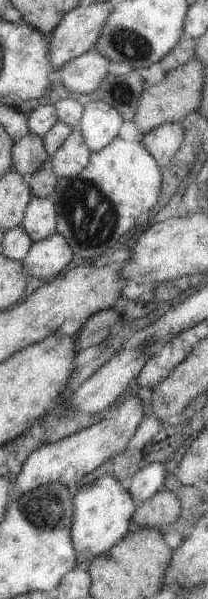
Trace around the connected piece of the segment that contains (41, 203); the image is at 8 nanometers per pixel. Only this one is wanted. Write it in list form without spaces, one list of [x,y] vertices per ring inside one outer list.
[[[32,197],[19,226],[28,234],[32,243],[55,233],[56,216],[52,202],[46,197]]]

